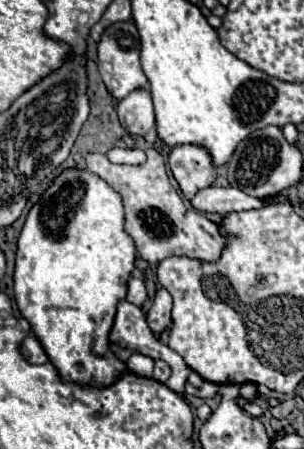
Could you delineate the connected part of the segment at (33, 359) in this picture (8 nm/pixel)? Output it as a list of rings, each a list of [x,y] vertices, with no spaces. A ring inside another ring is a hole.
[[[28,335],[28,337],[22,341],[20,353],[22,353],[22,357],[24,357],[28,363],[34,363],[34,365],[42,365],[42,363],[48,361],[42,345],[38,343],[38,339],[36,339],[34,335]]]

